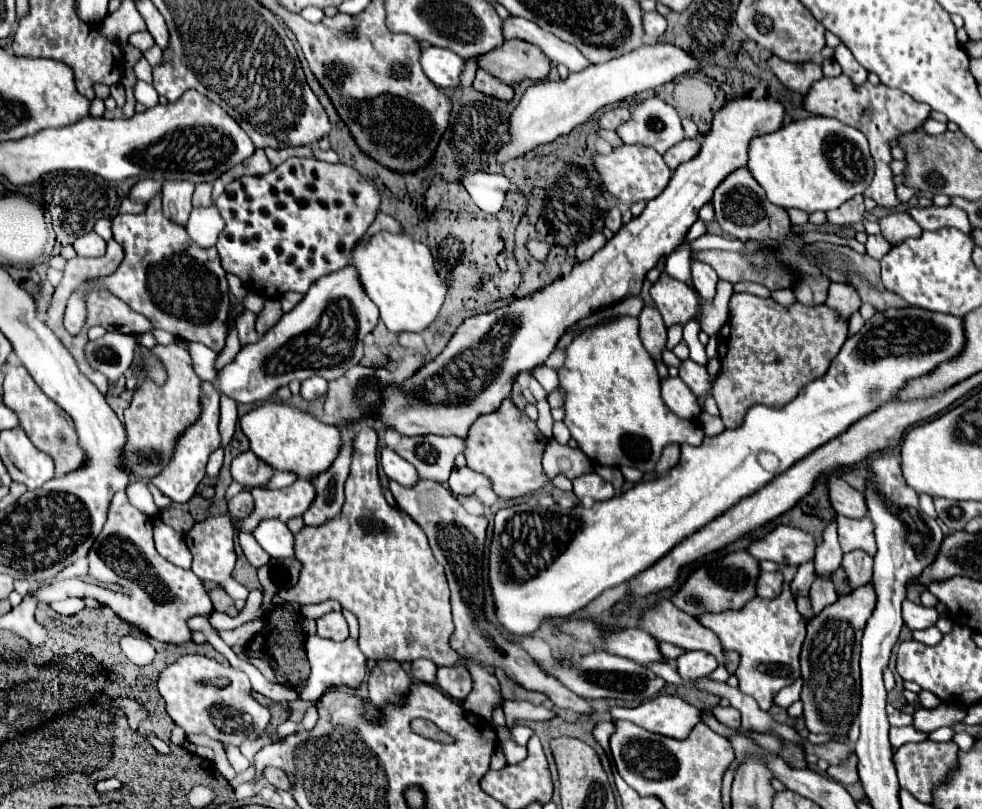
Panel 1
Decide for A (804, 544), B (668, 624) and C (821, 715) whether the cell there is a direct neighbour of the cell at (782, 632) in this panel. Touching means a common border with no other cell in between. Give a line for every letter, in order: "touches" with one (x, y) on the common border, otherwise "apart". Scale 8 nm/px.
A: touches (789, 566)
B: touches (714, 633)
C: touches (800, 650)

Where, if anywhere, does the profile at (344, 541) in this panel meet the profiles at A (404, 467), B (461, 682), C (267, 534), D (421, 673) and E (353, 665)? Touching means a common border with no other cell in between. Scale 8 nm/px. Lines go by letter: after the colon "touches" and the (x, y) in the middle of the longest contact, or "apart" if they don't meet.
A: touches (378, 458)
B: touches (446, 666)
C: touches (295, 547)
D: touches (426, 658)
E: touches (361, 650)

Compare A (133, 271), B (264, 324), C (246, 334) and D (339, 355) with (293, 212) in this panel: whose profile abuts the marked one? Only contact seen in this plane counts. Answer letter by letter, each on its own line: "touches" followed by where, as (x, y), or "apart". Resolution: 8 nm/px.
A: touches (219, 260)
B: touches (272, 297)
C: apart
D: touches (325, 275)

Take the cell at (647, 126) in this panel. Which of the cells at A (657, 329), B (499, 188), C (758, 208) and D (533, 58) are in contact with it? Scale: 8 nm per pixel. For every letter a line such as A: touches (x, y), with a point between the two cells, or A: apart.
A: apart
B: apart
C: apart
D: apart

